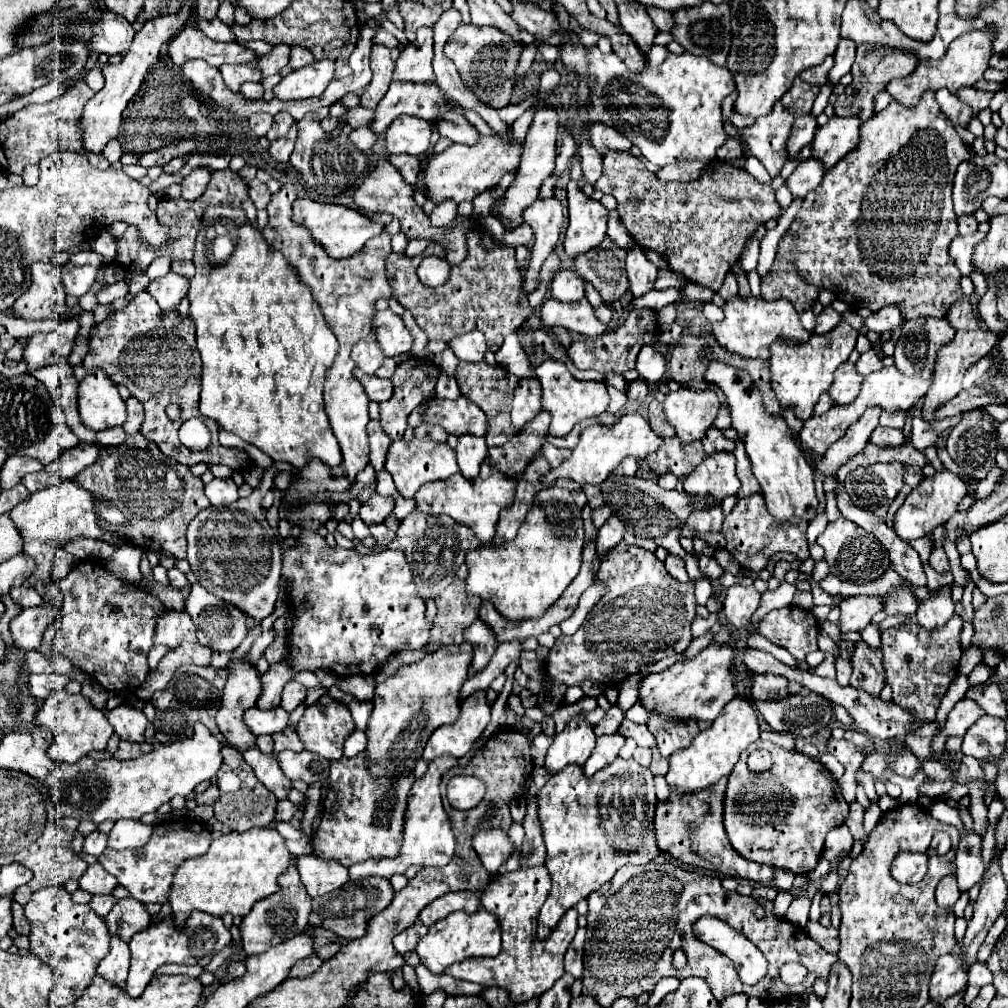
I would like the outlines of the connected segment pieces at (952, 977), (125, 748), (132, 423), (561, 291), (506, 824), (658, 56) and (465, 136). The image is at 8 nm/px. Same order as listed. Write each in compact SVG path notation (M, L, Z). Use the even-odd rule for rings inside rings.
M946 954L938 958L932 980L930 998L934 1002L944 1002L968 984L968 970L962 966L962 954Z
M120 740L120 746L118 746L118 750L116 750L114 758L118 758L118 760L140 758L140 756L142 756L142 754L146 754L148 750L152 750L152 746L148 744L148 748L146 748L146 742L136 744L136 742L126 742L126 740Z
M128 398L126 400L126 410L128 410L128 418L126 418L122 428L126 430L126 434L140 432L140 426L144 422L144 408L142 408L142 404L136 398Z
M560 270L552 280L552 296L562 302L578 302L584 298L584 280L574 270Z
M516 716L516 724L510 730L502 730L498 734L494 734L484 748L480 748L476 752L476 756L468 762L468 766L460 768L460 774L470 774L480 778L486 784L486 794L480 800L480 804L472 810L460 812L454 810L448 800L444 798L444 808L450 816L452 822L452 830L456 832L456 836L474 836L476 830L490 830L490 828L500 828L500 830L510 830L512 826L512 816L510 816L510 800L520 796L524 792L524 784L528 780L528 776L532 774L534 762L530 756L530 748L534 738L542 732L540 722L532 722L528 718Z
M652 46L652 50L648 52L648 58L646 58L646 64L648 66L660 66L666 56L668 56L668 50L664 46Z
M450 110L450 114L446 118L442 118L442 122L438 122L438 126L434 126L434 130L440 136L450 138L452 142L474 142L478 138L476 128L466 122L466 118L462 116L460 110Z

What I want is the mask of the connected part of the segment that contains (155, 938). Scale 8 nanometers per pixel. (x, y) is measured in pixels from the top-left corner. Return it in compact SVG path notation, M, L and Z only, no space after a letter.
M194 912L192 918L208 918L208 928L204 928L204 926L198 926L194 930L188 930L186 926L178 928L178 926L174 926L172 918L166 918L158 924L150 924L146 930L132 936L132 940L130 940L132 962L130 962L130 974L128 974L128 980L126 980L126 992L132 998L136 998L144 992L144 988L152 980L152 974L158 966L172 964L172 962L174 964L206 966L216 952L220 952L224 946L230 944L232 936L218 916L210 916L210 914L204 914L204 912Z

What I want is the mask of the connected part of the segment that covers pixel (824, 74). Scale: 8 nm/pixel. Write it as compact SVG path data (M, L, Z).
M826 58L826 62L822 62L822 64L818 64L818 66L812 66L812 68L806 70L806 72L802 70L800 78L806 80L806 82L814 82L816 86L822 86L824 80L828 78L830 68L832 68L832 58Z

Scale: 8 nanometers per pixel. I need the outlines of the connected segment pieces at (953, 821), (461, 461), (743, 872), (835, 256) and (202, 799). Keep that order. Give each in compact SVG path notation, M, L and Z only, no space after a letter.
M945 801L935 803L929 808L932 817L938 821L947 821L948 824L954 827L961 827L961 824L957 824L957 821L961 821L959 813L956 808L950 807Z
M464 434L458 438L456 458L464 478L476 478L482 460L488 456L488 446L484 438L474 438L474 434Z
M720 778L714 786L710 786L710 790L700 790L698 794L686 794L686 798L678 798L678 794L672 792L666 800L660 800L654 816L654 834L658 848L664 854L672 854L676 860L690 866L700 866L706 870L722 872L734 878L746 878L752 882L760 880L772 882L774 868L756 862L746 862L746 858L738 858L738 854L732 850L722 824L724 790L726 790L726 778Z
M926 90L926 94L922 94L918 106L914 106L914 108L898 106L898 102L892 100L888 104L888 108L884 108L882 112L872 114L868 120L862 122L860 144L850 154L846 154L846 158L842 158L842 162L838 162L838 166L834 166L834 170L826 172L824 180L818 186L818 190L812 190L812 194L808 194L804 198L804 204L802 204L800 212L796 214L794 222L790 224L788 232L782 236L782 240L778 244L776 262L774 262L770 274L766 278L762 278L762 298L764 300L786 298L794 304L794 308L798 312L802 312L802 310L810 308L812 302L818 298L818 290L828 288L840 300L848 302L850 306L868 306L872 312L888 306L888 304L898 304L900 310L904 312L904 318L944 316L948 312L948 308L962 296L962 292L960 292L960 272L954 266L954 260L948 256L948 246L954 240L954 236L958 234L956 214L954 214L954 206L952 206L954 174L956 174L956 166L962 160L970 160L970 158L972 158L972 154L964 146L962 138L956 134L954 126L948 122L948 118L942 114L942 110L938 110L938 102L936 102L932 90Z
M212 782L206 792L202 792L202 794L196 796L196 804L212 804L212 802L218 798L218 794L220 794L220 792L218 792L218 786Z

